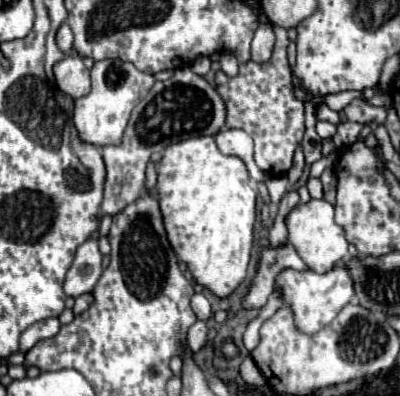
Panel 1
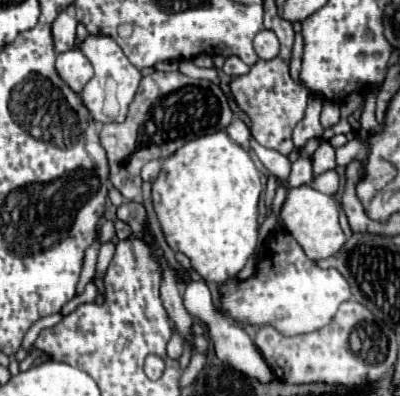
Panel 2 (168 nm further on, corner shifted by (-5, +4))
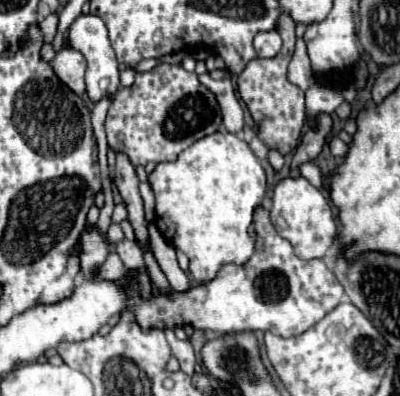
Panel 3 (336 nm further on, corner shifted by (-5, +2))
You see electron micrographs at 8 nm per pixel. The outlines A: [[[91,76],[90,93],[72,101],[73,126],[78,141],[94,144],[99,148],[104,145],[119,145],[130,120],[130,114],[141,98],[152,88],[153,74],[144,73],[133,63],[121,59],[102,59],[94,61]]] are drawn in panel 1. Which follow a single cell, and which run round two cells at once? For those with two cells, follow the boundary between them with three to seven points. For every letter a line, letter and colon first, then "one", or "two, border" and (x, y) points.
A: one

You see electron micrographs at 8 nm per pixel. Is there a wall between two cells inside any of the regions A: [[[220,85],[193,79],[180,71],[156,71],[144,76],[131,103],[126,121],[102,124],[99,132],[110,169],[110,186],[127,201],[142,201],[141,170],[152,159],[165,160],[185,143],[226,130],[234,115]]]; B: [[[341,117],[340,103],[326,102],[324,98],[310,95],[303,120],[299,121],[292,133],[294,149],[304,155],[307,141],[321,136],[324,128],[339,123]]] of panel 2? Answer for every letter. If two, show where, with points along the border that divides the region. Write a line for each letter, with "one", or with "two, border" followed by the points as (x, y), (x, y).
A: one
B: two, border (325, 101), (319, 114), (319, 122), (324, 127)

